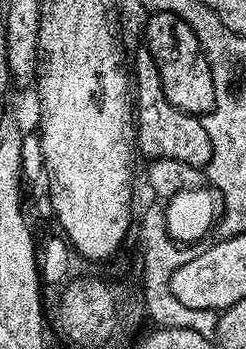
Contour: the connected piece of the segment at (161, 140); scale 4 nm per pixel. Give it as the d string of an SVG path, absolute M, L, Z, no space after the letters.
M144 47L138 49L133 65L131 61L131 89L135 94L135 128L137 131L135 145L140 156L142 153L145 159L166 157L188 165L208 166L213 148L211 139L205 130L204 120L200 116L179 111L171 107L171 103L167 103L167 95L163 95L163 87L155 61L151 59L148 49Z

